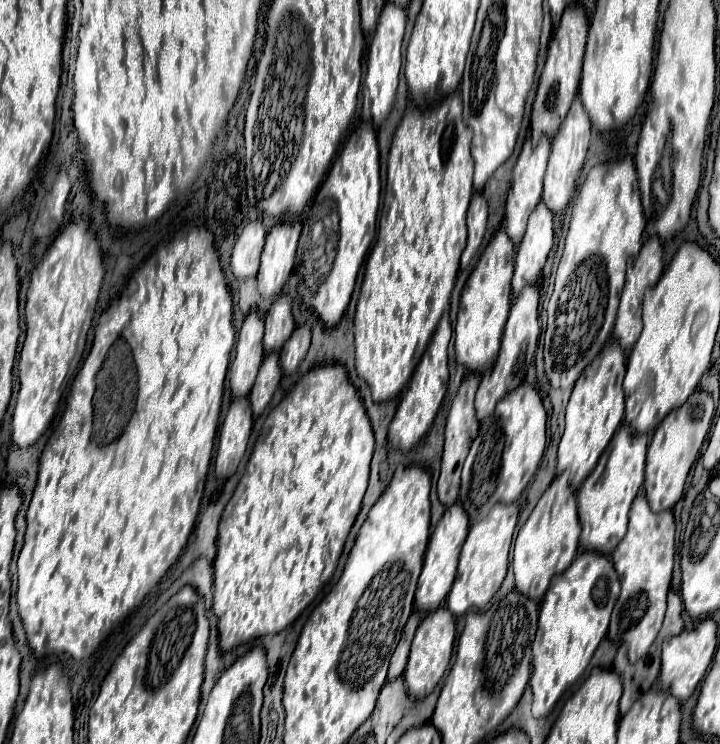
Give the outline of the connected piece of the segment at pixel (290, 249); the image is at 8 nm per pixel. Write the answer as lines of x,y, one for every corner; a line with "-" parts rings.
294,222
294,224
276,224
268,236
266,236
266,244
262,250
262,260
260,260
260,270
258,270
258,292
264,298
276,296
284,282
288,280
292,268
294,268
294,260
296,260
296,246
298,246
298,238
300,238
300,230
302,224

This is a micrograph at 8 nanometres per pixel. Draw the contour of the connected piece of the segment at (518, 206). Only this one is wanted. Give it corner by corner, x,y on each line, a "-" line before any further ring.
542,136
538,140
536,146
530,144
530,140
524,142
522,152
516,160
516,166
512,170
512,184
510,184
510,192
508,192
508,200
506,200
506,234
510,236
510,240
514,244
520,244
524,230
526,230
526,220
532,214
532,210
536,208
536,204
540,202
542,196
542,178
544,178
544,170
546,170
546,162
548,162
548,154
550,154
550,138

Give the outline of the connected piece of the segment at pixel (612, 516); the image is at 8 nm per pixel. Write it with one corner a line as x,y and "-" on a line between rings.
626,424
616,430
604,454
600,456
598,466
580,486
578,500
578,516
580,516
580,546
584,550
598,550
602,554
610,554
618,542
626,534
628,526
628,510
632,500
636,498
642,482
644,482
644,460
646,460
646,434
636,436

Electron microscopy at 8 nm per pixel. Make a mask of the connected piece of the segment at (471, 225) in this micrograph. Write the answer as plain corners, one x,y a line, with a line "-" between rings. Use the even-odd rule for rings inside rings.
476,192
470,200
470,208
468,208
468,216
466,216
466,226
468,226
468,242
466,248
462,252
462,260
460,260
460,268
466,268
472,260
472,256
478,252
484,232
486,232
486,218
488,218
488,206
486,206
486,198

